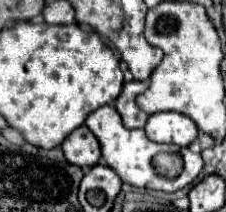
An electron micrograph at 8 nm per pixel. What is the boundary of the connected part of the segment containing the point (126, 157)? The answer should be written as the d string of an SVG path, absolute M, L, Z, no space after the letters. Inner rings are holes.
M110 105L100 107L98 111L92 111L86 119L86 127L94 133L94 137L98 139L100 147L102 147L102 161L112 167L118 177L124 183L130 183L134 187L146 187L146 189L158 189L158 191L178 191L186 185L190 185L202 171L202 157L198 153L192 153L188 147L176 147L176 145L164 145L164 143L154 143L146 137L146 133L142 129L126 129L118 111ZM160 151L170 151L170 153L182 153L184 157L184 171L176 177L176 179L166 179L160 177L154 169L152 169L152 157Z

